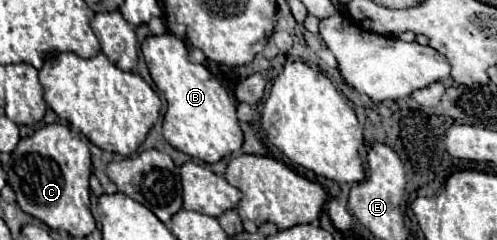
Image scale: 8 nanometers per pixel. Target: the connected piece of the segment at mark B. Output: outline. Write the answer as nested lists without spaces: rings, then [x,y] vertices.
[[[173,34],[149,36],[141,46],[141,52],[155,86],[167,100],[167,112],[163,118],[165,140],[175,150],[207,164],[215,164],[229,154],[241,152],[243,132],[237,122],[237,102],[203,64],[187,60],[183,40]]]

